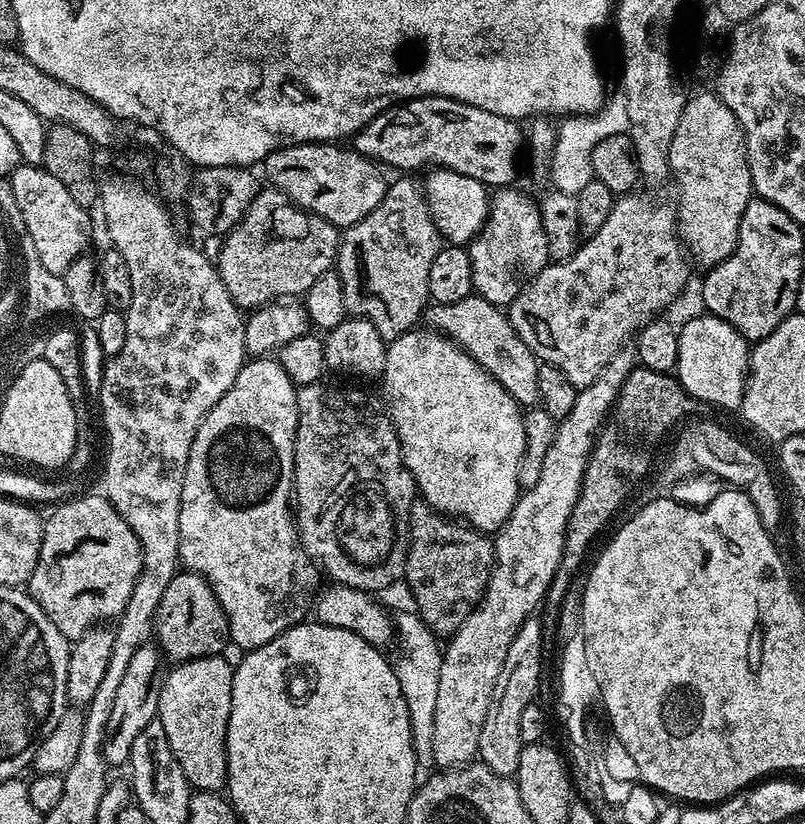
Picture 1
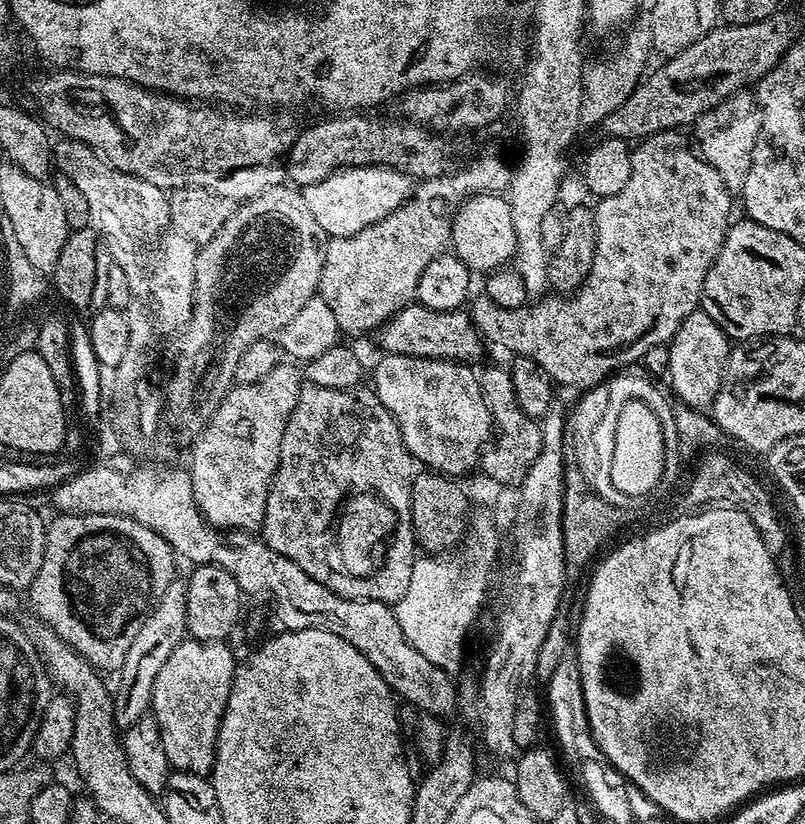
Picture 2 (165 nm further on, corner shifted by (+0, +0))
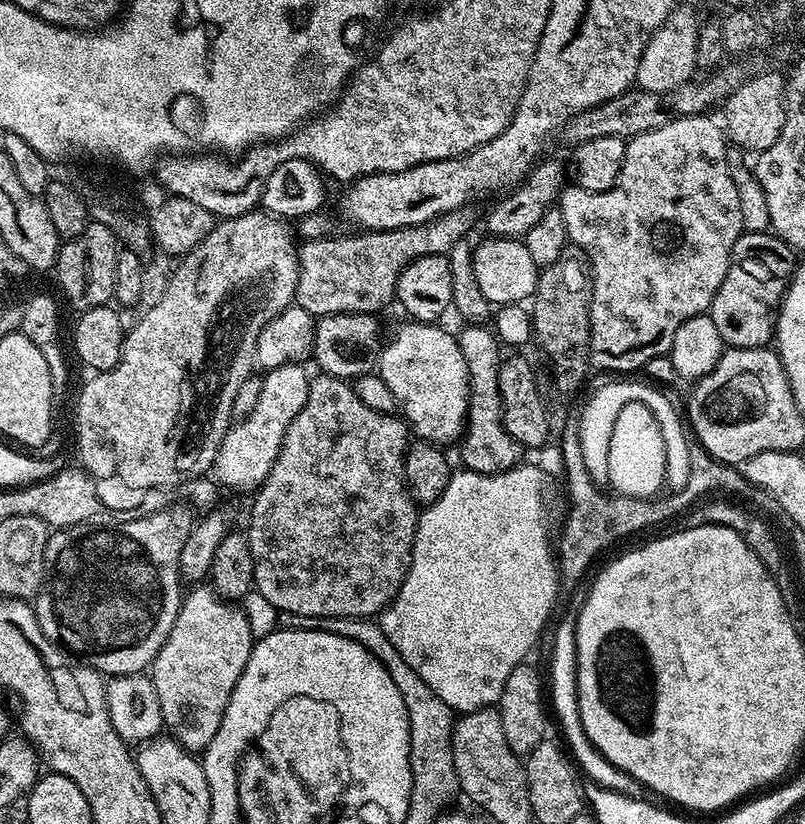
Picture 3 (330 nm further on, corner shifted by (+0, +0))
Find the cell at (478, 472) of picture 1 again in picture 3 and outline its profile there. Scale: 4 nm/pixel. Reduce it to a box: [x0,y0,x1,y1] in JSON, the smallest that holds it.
[378,322,468,445]

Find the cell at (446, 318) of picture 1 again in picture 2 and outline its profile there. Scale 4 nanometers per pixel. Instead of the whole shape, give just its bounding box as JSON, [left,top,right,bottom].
[378,302,486,366]

